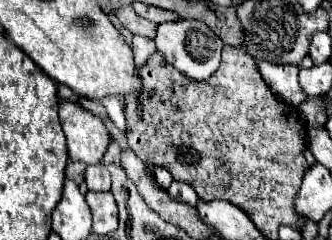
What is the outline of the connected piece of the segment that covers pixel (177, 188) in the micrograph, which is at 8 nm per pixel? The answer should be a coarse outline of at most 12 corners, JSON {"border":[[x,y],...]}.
{"border":[[173,180],[167,192],[191,206],[197,204],[197,194],[187,182]]}

